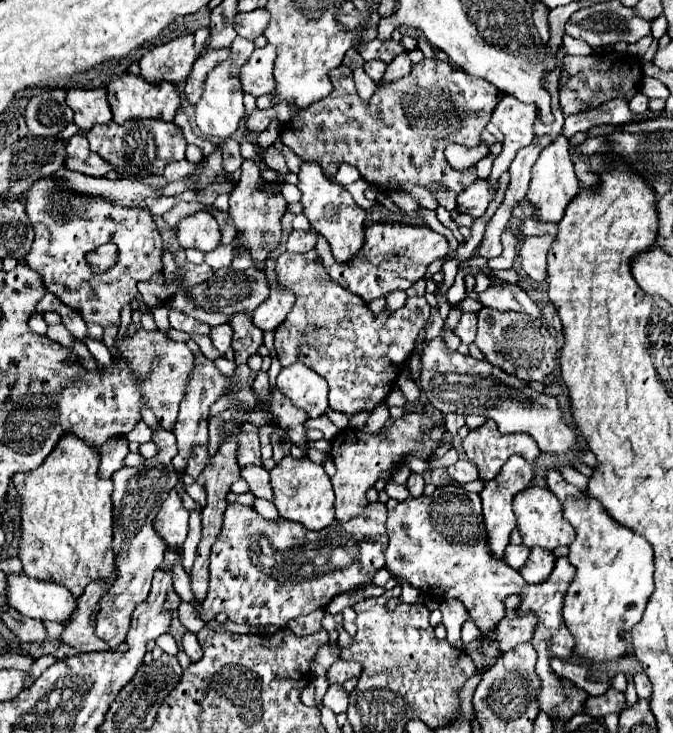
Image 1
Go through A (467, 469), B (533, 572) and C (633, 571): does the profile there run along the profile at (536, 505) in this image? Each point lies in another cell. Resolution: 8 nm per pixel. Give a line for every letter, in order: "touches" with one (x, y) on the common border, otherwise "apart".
A: apart
B: touches (542, 547)
C: touches (569, 524)

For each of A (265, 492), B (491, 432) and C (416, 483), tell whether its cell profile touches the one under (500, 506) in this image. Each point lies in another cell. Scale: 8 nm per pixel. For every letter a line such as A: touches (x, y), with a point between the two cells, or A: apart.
A: apart
B: touches (505, 463)
C: apart

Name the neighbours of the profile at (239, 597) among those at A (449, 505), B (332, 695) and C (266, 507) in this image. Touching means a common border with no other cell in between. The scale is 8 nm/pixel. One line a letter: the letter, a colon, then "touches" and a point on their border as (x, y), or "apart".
A: touches (387, 539)
B: apart
C: touches (263, 516)

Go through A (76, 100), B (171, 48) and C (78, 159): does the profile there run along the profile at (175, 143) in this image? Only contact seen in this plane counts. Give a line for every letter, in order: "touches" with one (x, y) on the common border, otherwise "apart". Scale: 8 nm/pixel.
A: touches (98, 124)
B: apart
C: touches (97, 153)

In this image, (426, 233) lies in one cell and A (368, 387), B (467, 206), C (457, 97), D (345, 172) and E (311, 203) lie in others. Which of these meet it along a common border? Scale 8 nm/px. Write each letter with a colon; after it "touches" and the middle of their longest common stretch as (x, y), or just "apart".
A: touches (335, 280)
B: apart
C: apart
D: apart
E: touches (331, 251)

